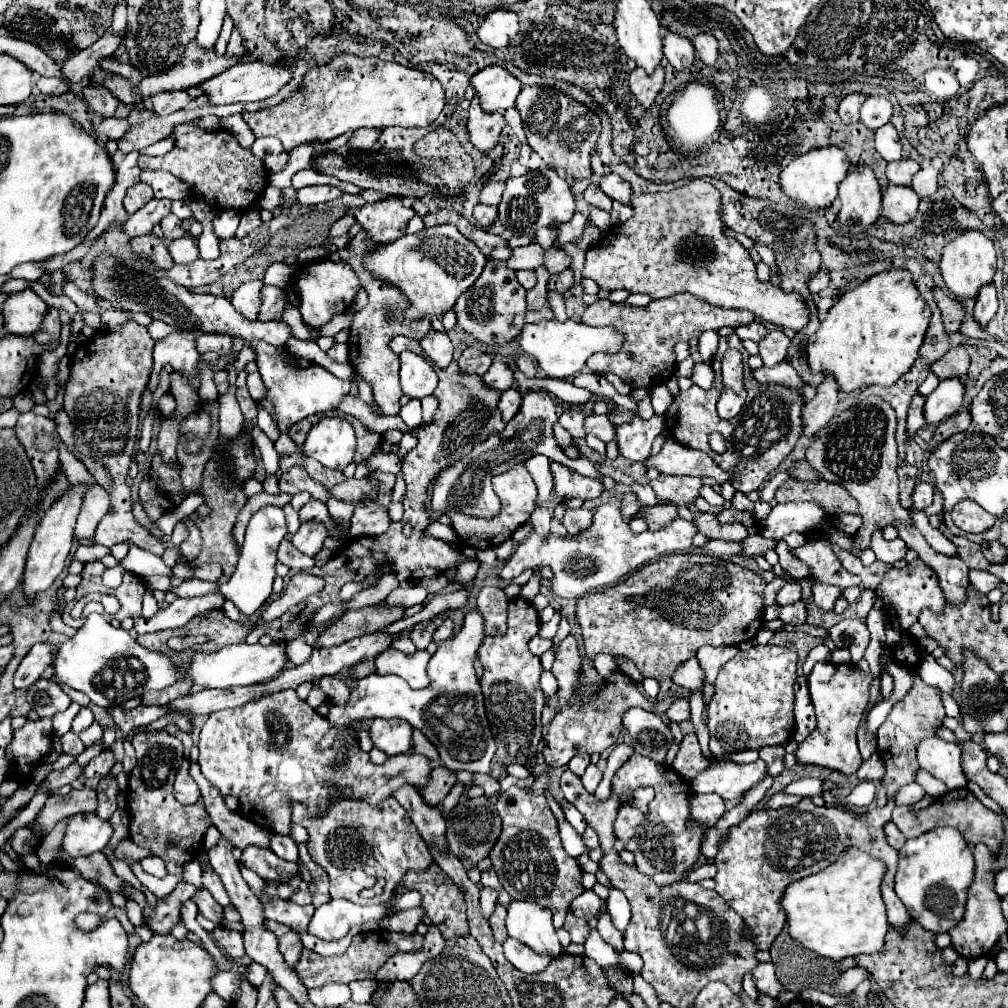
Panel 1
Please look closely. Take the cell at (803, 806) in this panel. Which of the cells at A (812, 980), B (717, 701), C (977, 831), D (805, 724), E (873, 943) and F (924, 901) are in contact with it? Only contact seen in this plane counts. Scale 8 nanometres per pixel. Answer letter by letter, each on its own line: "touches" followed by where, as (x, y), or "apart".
A: touches (776, 937)
B: apart
C: touches (891, 812)
D: apart
E: touches (831, 863)
F: touches (895, 890)

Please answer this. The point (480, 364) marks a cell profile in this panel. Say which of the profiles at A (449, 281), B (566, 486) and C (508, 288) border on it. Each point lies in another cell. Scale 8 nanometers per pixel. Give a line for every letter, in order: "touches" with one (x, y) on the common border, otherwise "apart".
A: apart
B: apart
C: touches (479, 344)

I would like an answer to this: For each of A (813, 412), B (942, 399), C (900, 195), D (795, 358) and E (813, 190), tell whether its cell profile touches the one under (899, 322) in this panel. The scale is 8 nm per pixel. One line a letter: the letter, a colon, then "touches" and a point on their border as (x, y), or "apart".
A: touches (834, 376)
B: apart
C: apart
D: touches (807, 346)
E: apart

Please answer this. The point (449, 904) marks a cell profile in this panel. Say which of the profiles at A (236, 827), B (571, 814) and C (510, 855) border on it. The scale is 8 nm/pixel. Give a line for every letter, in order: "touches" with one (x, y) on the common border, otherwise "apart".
A: apart
B: apart
C: apart

